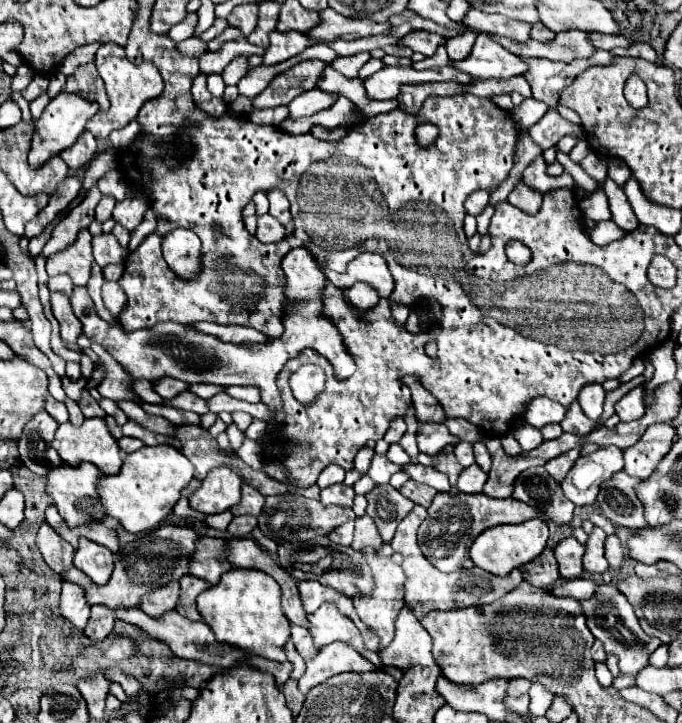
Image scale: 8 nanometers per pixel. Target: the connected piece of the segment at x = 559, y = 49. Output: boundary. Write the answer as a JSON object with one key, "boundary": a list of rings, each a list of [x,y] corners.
{"boundary":[[[561,31],[559,35],[555,35],[553,41],[527,41],[525,45],[517,45],[515,41],[509,41],[505,37],[493,37],[495,41],[499,41],[507,51],[521,55],[521,57],[545,57],[551,61],[563,61],[569,63],[573,59],[585,59],[591,57],[597,49],[591,43],[589,35],[583,31]]]}

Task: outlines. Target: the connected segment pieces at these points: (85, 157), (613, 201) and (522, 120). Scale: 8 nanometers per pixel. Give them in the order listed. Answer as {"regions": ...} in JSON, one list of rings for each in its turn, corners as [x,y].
{"regions":[[[[85,131],[85,133],[81,133],[81,137],[77,139],[77,143],[71,145],[69,149],[61,151],[59,157],[61,157],[71,169],[79,169],[79,167],[87,165],[87,163],[95,157],[95,153],[97,153],[97,141],[95,141],[95,137],[93,137],[89,131]]],[[[605,179],[603,181],[603,191],[609,199],[609,209],[611,209],[611,221],[617,223],[623,231],[633,231],[639,227],[639,221],[631,209],[631,205],[627,203],[627,197],[623,193],[623,189],[613,181],[613,179]]],[[[531,97],[531,99],[525,99],[519,107],[515,107],[515,109],[511,111],[511,115],[513,115],[513,119],[517,121],[519,129],[527,129],[527,127],[531,127],[533,123],[537,123],[547,110],[548,107],[545,103],[541,103],[541,101],[537,101],[537,99]]]]}

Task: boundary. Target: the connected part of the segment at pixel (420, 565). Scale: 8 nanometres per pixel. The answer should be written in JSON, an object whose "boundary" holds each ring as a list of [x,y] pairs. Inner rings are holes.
{"boundary":[[[415,505],[411,509],[411,513],[399,523],[395,537],[391,539],[391,547],[393,551],[403,555],[403,563],[401,567],[405,569],[405,603],[407,607],[413,611],[413,615],[417,619],[425,617],[427,613],[435,611],[435,609],[463,609],[463,607],[475,607],[475,605],[483,605],[489,603],[489,599],[499,599],[507,593],[511,593],[523,579],[523,571],[515,569],[513,573],[505,575],[505,577],[497,577],[493,573],[487,573],[479,567],[471,569],[469,575],[459,575],[459,573],[441,573],[437,571],[421,553],[419,545],[417,545],[417,529],[419,525],[425,521],[427,517],[427,509],[421,505]]]}

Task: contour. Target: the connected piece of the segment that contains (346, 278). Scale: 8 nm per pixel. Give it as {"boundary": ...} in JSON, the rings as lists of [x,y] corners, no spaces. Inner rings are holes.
{"boundary":[[[361,253],[349,263],[345,274],[333,273],[333,277],[327,279],[341,289],[349,289],[353,283],[366,281],[379,291],[381,297],[387,297],[387,291],[393,289],[393,277],[387,269],[387,261],[376,253]]]}

